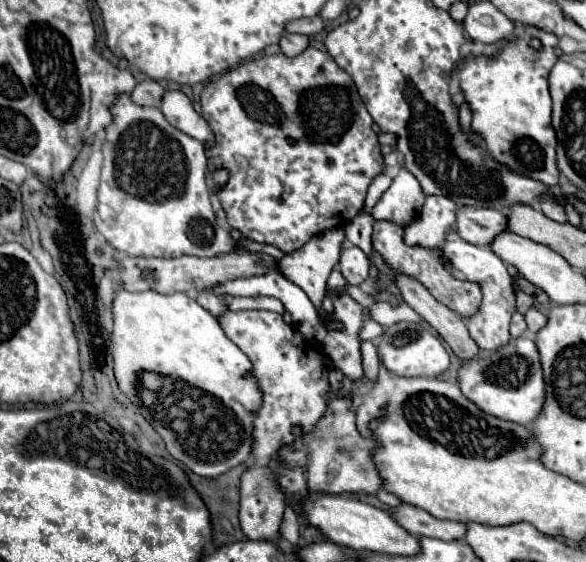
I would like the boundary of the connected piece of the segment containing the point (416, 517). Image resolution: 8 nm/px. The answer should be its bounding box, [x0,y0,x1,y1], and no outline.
[392,505,466,541]

